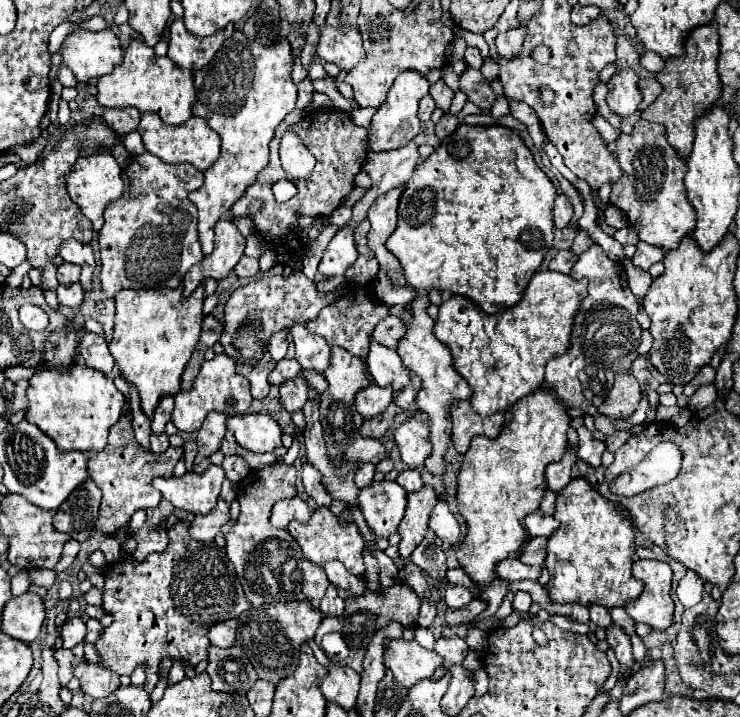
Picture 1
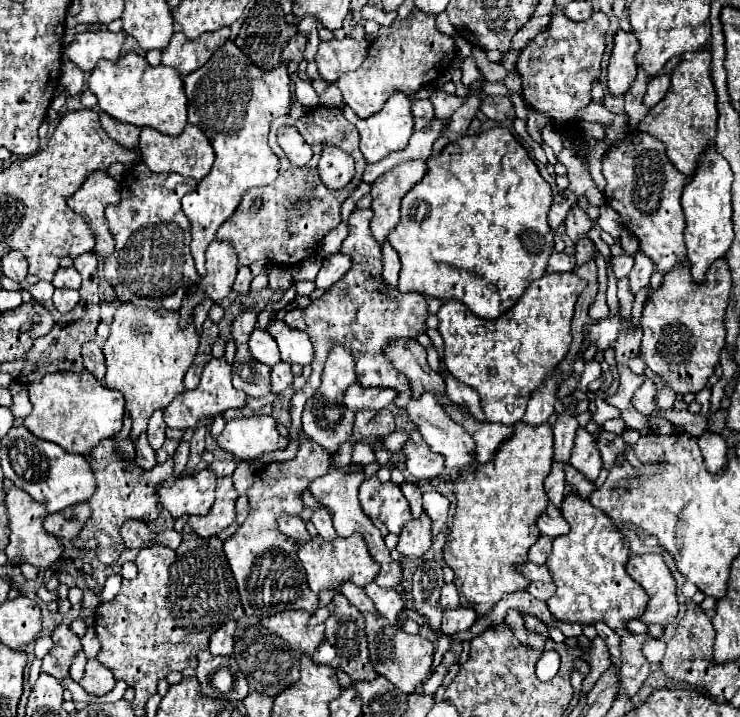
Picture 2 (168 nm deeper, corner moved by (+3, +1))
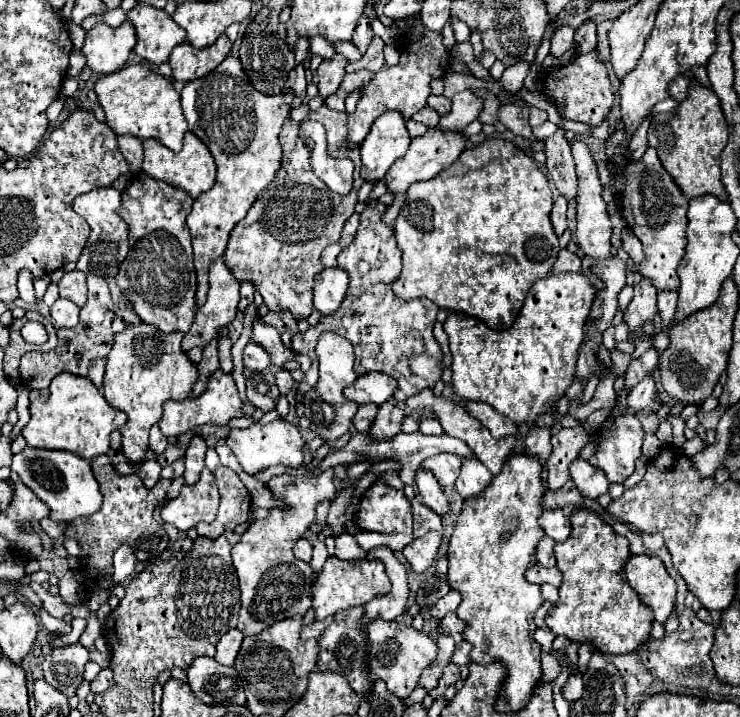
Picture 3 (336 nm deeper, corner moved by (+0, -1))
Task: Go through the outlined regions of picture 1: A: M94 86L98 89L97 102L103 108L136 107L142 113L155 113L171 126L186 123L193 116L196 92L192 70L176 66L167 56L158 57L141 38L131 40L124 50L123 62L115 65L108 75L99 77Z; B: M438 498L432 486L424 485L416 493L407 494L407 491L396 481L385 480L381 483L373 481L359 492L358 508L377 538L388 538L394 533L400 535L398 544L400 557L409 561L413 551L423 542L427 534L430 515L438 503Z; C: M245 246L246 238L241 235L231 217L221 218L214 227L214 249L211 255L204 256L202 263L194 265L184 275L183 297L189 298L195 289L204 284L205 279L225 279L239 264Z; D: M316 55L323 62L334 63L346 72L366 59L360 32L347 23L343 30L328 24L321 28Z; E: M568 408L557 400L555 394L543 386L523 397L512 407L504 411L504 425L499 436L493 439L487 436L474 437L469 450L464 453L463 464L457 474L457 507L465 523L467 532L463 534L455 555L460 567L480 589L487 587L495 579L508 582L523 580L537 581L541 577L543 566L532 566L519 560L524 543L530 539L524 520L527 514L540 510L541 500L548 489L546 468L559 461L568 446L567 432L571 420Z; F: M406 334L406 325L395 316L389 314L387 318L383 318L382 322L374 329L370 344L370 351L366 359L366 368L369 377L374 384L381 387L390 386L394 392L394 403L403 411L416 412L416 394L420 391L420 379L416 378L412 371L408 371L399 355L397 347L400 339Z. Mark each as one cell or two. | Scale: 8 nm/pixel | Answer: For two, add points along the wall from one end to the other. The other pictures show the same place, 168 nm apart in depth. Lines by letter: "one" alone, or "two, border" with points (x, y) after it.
A: one
B: two, border (408, 494), (404, 515), (397, 527), (398, 532)
C: one
D: one
E: two, border (517, 558), (507, 557), (497, 564), (495, 572), (499, 577)
F: two, border (372, 340), (374, 339), (380, 344), (396, 349)

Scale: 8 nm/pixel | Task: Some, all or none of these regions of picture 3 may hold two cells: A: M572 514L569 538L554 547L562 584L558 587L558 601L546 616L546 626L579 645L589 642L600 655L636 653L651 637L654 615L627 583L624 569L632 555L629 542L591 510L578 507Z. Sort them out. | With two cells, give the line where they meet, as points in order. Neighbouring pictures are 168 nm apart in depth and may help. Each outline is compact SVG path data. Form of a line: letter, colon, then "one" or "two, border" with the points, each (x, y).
A: one

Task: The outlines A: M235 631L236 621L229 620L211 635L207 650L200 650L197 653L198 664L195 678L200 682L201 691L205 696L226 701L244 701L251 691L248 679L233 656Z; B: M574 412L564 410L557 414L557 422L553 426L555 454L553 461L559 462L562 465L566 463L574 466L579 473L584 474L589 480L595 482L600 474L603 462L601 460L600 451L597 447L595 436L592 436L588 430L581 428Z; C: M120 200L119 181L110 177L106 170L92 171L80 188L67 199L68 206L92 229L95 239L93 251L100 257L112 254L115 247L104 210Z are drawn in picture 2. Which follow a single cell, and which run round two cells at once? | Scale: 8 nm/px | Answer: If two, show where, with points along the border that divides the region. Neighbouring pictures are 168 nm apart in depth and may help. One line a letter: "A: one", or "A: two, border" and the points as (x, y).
A: two, border (207, 648), (214, 654), (232, 655)
B: two, border (579, 427), (574, 433), (574, 441), (568, 458), (569, 462)
C: one

